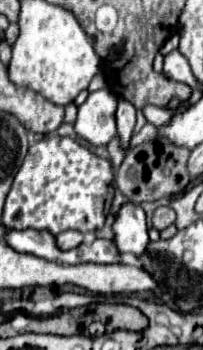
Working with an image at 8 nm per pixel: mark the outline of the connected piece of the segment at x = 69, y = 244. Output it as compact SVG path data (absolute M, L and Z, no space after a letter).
M68 230L68 232L60 232L58 236L54 236L56 238L56 246L60 248L60 250L72 250L72 248L76 248L80 242L82 242L82 232L72 232L72 230Z

